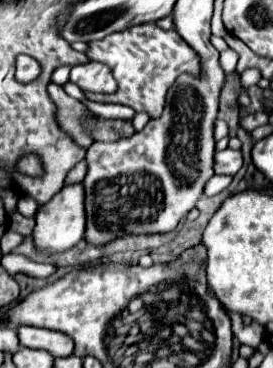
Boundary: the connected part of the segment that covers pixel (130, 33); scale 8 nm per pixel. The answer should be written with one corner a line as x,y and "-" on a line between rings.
137,24
127,30
109,34
103,40
93,40
85,54
93,62
107,64
119,84
115,94
85,92
89,100
125,104
135,112
147,112
151,118
157,118
161,114
167,88
175,82
179,74
199,72
199,56
185,44
185,40
175,30
163,30
157,24

